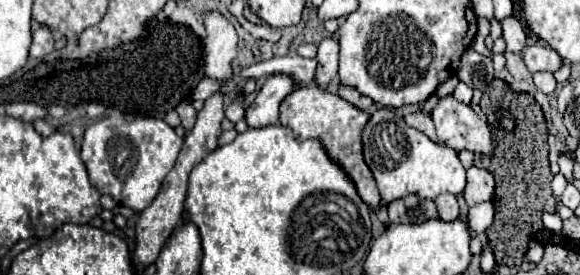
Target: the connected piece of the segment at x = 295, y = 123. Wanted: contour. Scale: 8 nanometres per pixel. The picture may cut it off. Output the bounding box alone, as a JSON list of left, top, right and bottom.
[280,85,380,213]

